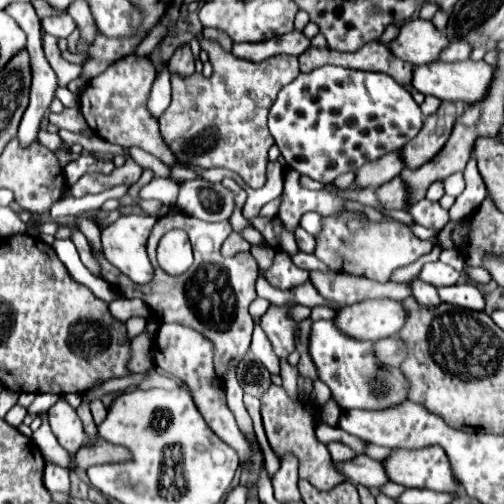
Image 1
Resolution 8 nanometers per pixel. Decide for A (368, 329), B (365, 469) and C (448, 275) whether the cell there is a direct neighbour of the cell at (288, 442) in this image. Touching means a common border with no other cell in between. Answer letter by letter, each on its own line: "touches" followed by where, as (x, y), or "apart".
A: apart
B: touches (339, 471)
C: apart

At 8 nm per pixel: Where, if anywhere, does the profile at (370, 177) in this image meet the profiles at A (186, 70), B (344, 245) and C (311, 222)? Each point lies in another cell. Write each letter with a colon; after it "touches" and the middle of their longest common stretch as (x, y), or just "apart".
A: apart
B: apart
C: apart

